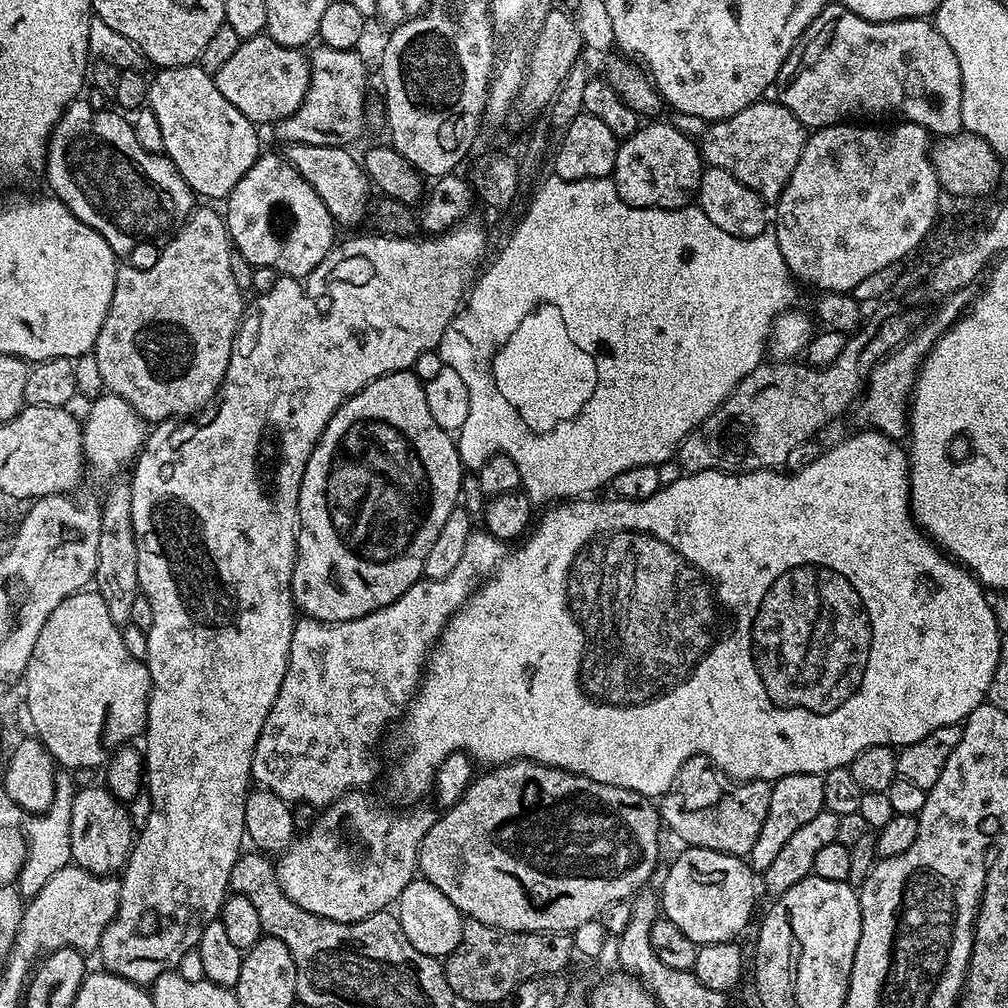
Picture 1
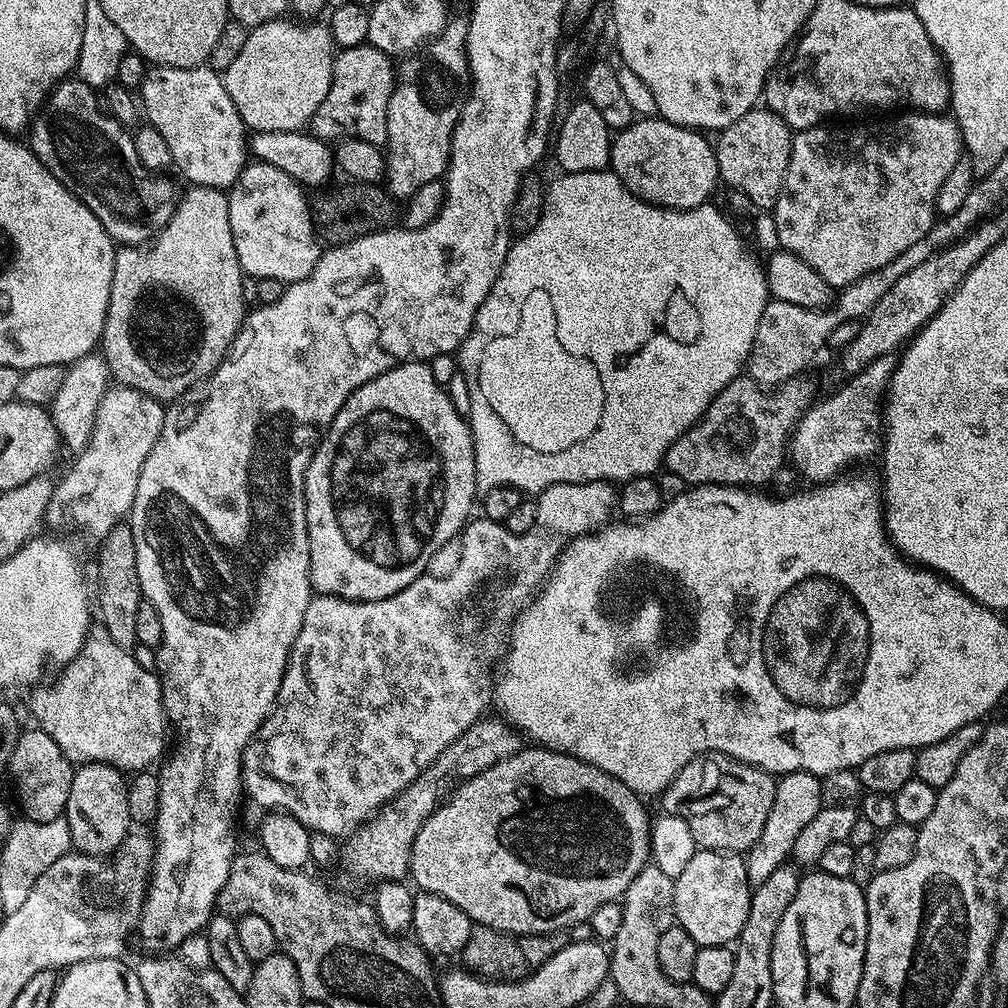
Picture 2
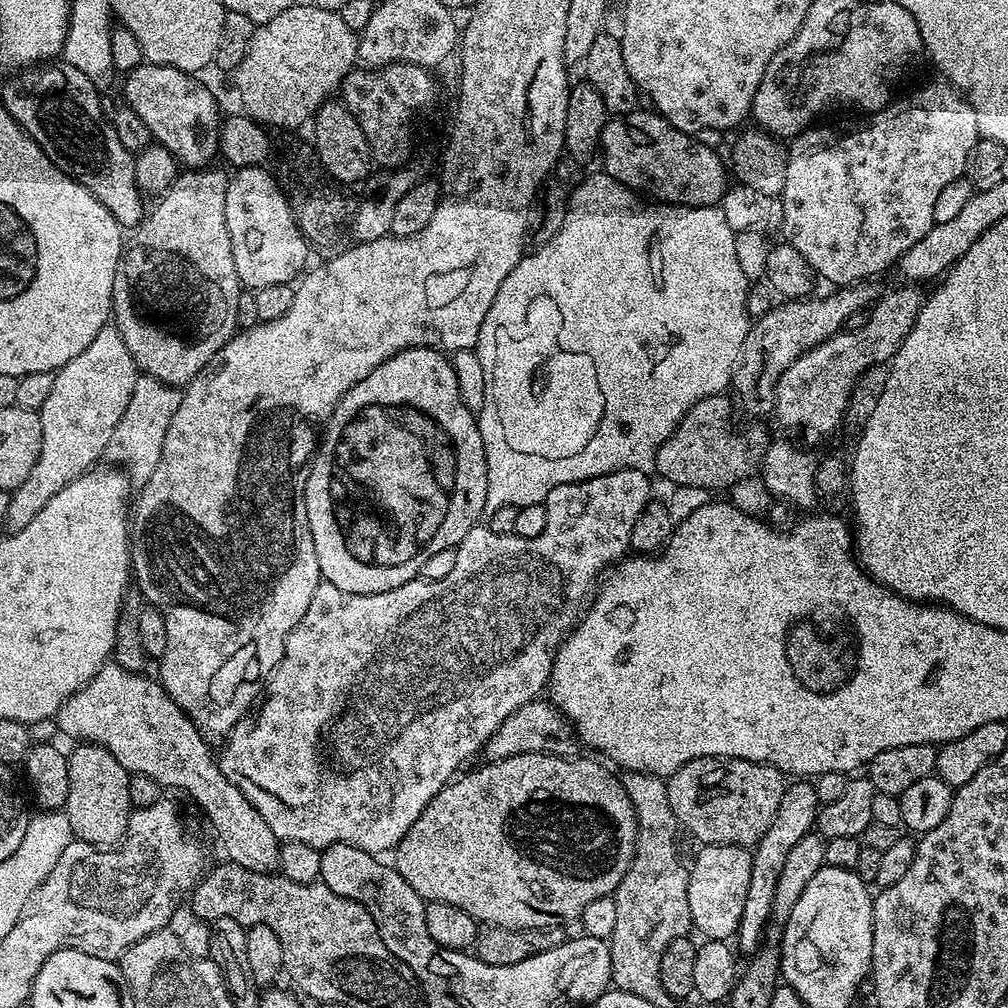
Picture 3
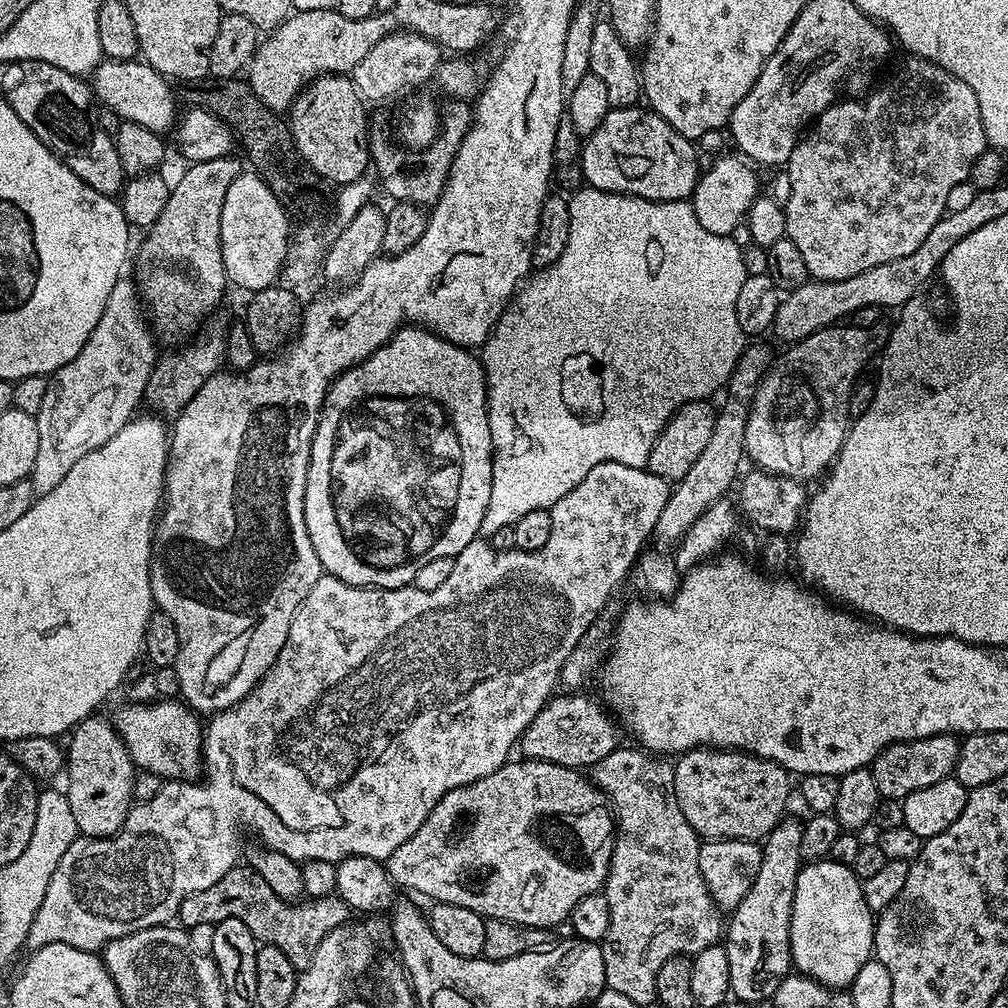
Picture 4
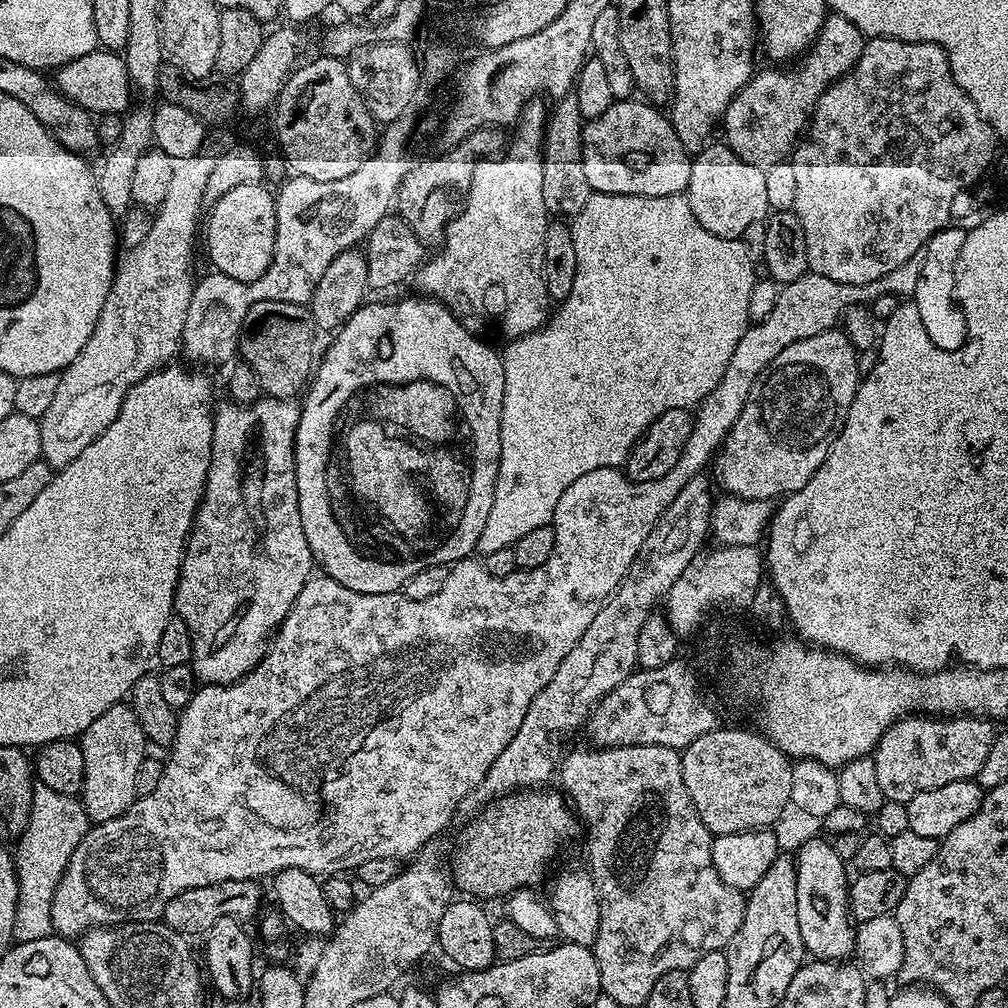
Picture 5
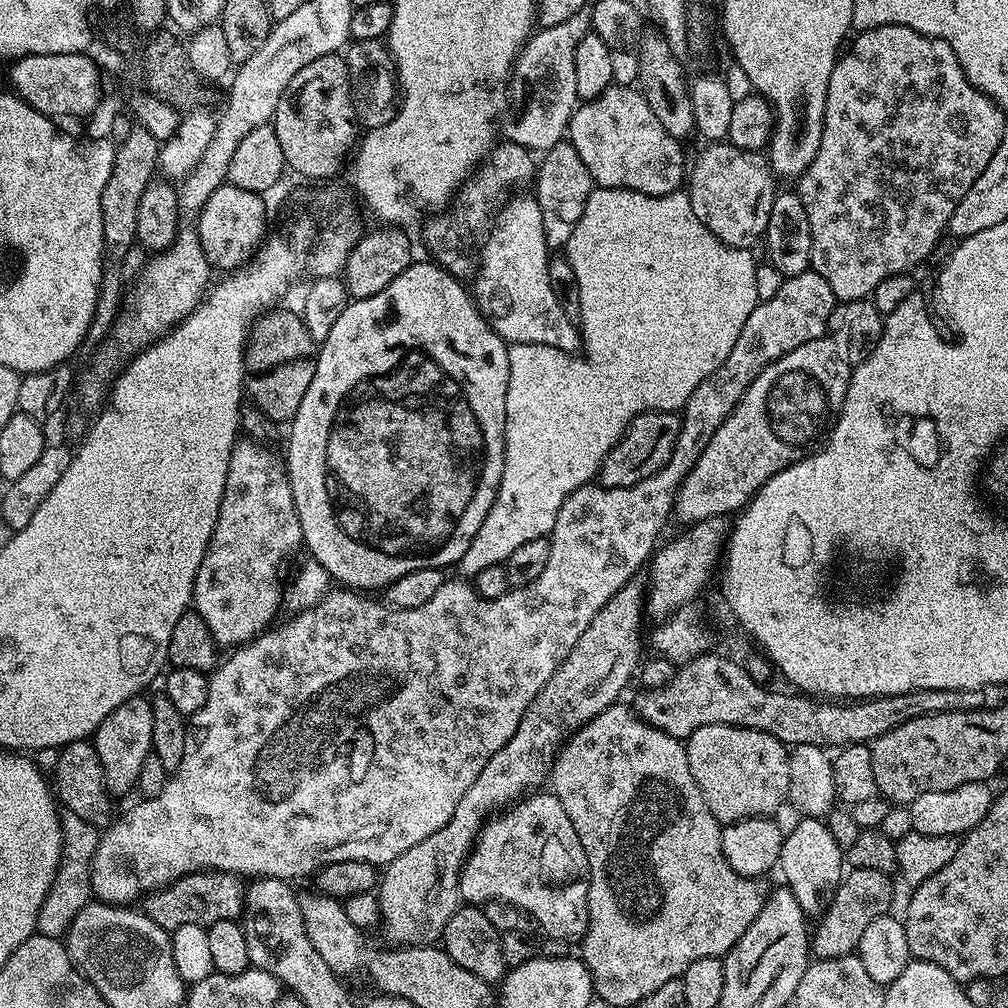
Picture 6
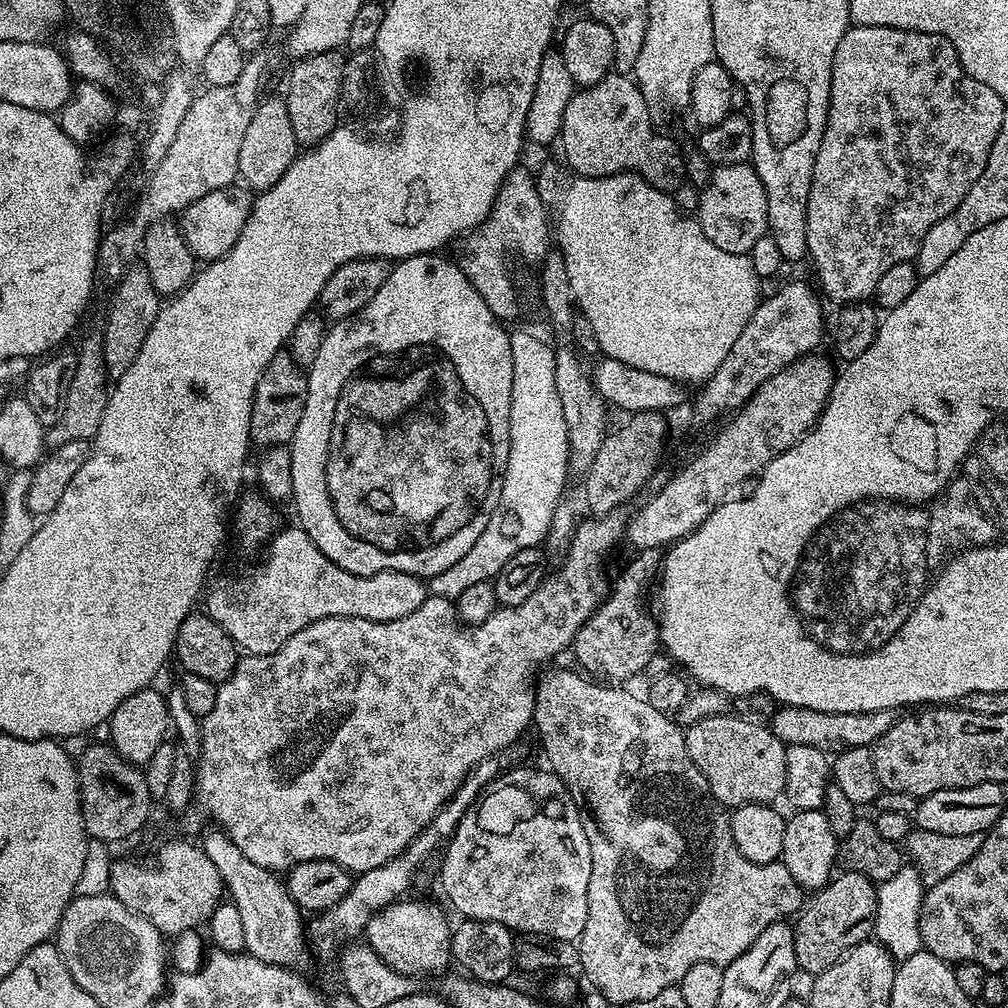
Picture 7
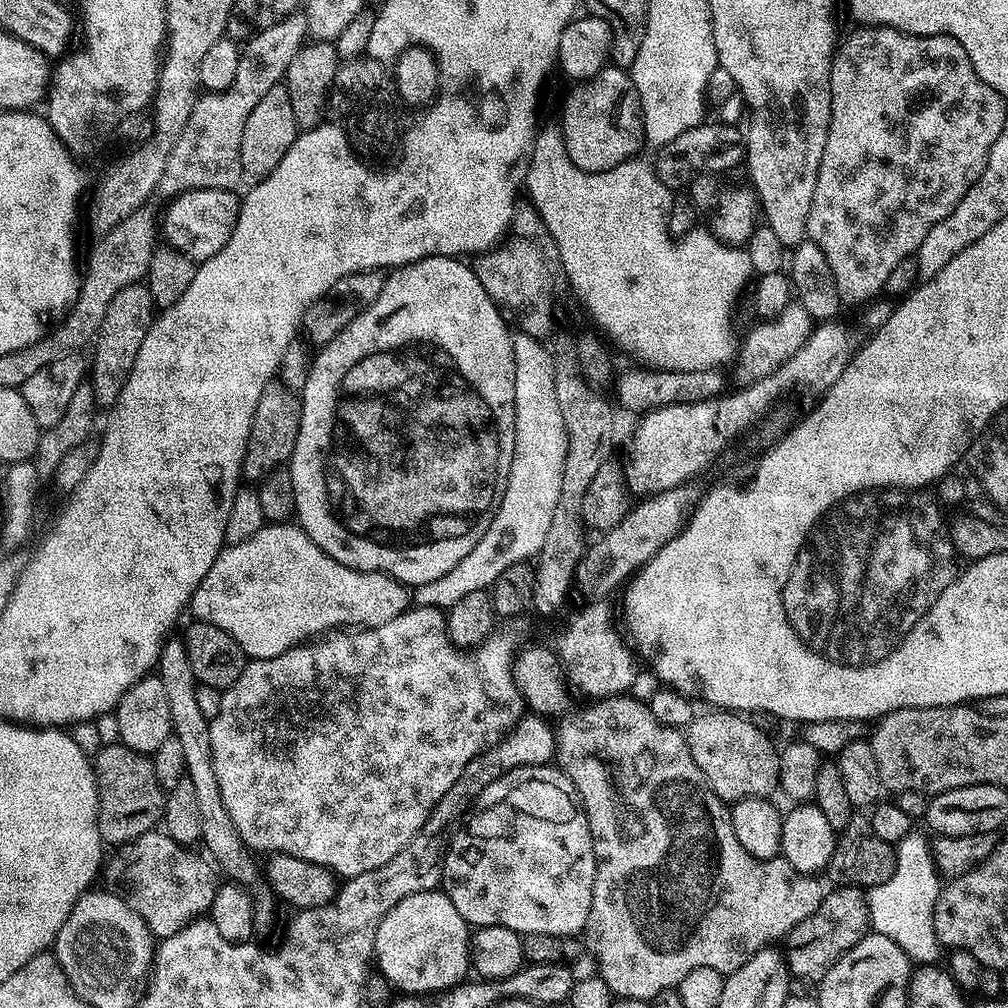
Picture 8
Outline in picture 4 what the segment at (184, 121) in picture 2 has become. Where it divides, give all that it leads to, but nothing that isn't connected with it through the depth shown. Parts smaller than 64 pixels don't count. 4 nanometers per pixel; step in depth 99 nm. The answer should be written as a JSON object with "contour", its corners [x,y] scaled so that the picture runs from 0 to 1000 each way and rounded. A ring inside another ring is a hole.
{"contour":[[[139,58],[103,60],[89,75],[89,86],[94,98],[102,106],[113,109],[120,120],[136,122],[137,125],[158,133],[170,132],[177,118],[175,95],[171,92],[170,85],[172,86],[168,76],[162,75],[160,71],[153,69]]]}

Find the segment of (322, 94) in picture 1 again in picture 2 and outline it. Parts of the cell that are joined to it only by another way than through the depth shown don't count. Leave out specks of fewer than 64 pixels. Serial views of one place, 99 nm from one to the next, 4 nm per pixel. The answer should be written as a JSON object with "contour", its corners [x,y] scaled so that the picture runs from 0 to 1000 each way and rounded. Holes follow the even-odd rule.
{"contour":[[[362,42],[350,48],[338,48],[333,53],[327,89],[308,120],[310,134],[322,141],[338,137],[362,139],[365,143],[385,142],[383,117],[387,93],[394,84],[390,57]]]}

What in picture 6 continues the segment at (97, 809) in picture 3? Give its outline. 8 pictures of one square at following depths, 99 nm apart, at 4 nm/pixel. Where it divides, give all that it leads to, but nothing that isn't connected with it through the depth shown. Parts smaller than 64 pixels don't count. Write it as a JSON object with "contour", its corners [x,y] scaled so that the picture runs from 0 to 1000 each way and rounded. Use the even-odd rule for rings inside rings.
{"contour":[[[142,689],[129,692],[117,700],[95,721],[93,737],[95,747],[103,761],[103,774],[107,777],[107,784],[112,788],[132,785],[137,776],[137,767],[141,765],[141,756],[152,749],[151,729],[153,728],[153,708],[151,694]]]}

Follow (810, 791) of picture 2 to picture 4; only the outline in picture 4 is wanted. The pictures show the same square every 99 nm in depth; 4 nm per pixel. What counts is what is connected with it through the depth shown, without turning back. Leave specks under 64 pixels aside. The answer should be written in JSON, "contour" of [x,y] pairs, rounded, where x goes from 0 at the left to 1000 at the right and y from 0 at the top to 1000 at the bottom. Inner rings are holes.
{"contour":[[[775,813],[770,822],[756,834],[756,859],[752,859],[748,879],[744,879],[740,891],[725,902],[726,914],[723,917],[721,914],[720,932],[717,934],[720,950],[724,950],[725,987],[742,996],[750,996],[753,992],[765,993],[775,972],[787,963],[784,911],[790,872],[796,860],[795,839],[795,814]]]}

